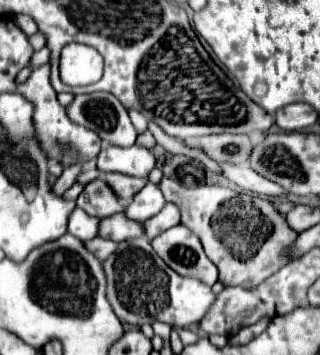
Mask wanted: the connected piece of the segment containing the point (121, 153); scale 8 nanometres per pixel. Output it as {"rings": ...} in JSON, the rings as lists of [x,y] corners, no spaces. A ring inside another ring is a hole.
{"rings":[[[137,143],[131,147],[107,145],[97,157],[97,167],[101,171],[117,171],[133,177],[147,177],[149,171],[155,167],[155,157],[149,149]]]}

